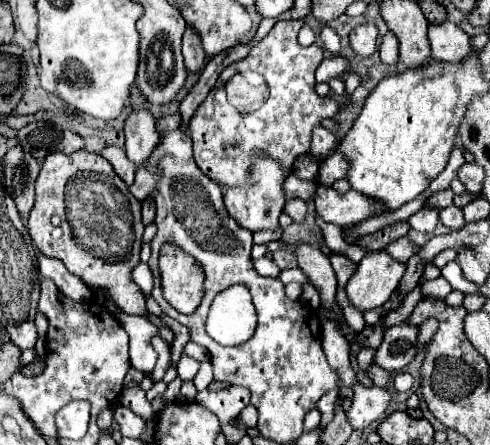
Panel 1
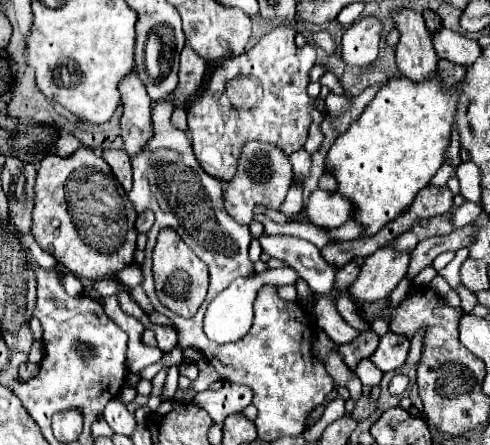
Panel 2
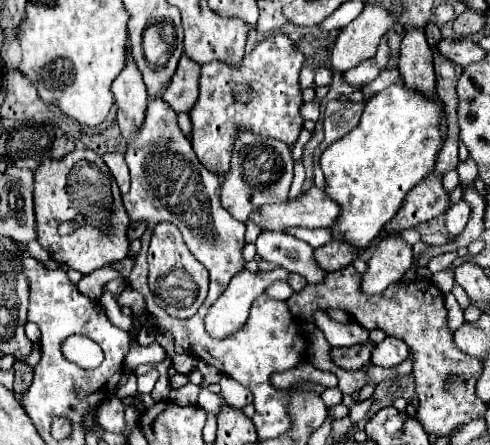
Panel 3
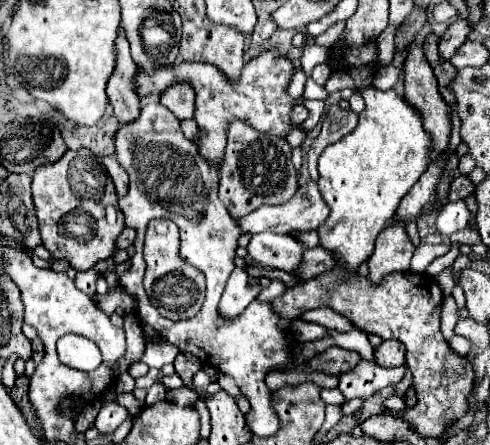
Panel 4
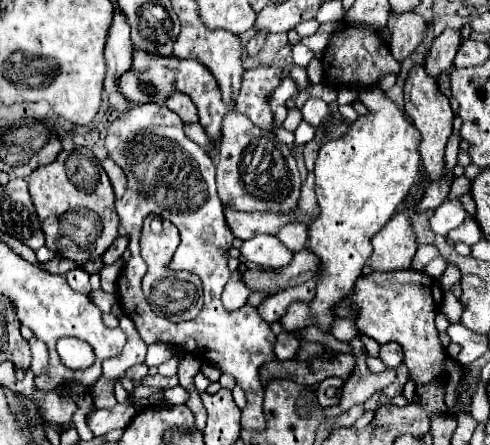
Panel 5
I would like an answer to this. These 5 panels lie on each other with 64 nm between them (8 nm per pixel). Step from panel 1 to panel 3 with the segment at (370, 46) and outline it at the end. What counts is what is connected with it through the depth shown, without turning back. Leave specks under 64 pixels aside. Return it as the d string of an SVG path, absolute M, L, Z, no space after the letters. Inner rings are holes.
M364 2L364 10L354 18L336 38L330 64L334 70L350 70L362 60L368 60L376 54L376 46L392 28L392 18L380 2Z

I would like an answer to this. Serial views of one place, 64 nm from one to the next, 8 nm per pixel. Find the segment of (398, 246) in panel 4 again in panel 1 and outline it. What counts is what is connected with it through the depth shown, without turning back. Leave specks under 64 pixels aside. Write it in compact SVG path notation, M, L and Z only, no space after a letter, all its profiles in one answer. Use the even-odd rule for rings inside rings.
M386 250L366 254L354 276L348 280L346 294L360 312L372 310L390 298L404 272L406 264L394 260Z

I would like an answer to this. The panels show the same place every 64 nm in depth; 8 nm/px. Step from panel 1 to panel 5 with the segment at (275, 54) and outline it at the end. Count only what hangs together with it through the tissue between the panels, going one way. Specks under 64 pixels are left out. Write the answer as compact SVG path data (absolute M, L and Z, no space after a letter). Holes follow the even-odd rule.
M134 50L132 72L124 72L124 80L120 80L120 90L124 92L124 96L128 96L128 100L132 100L132 104L164 102L168 100L168 96L172 96L172 92L188 94L198 108L200 126L204 126L204 130L212 140L218 138L224 110L228 110L220 100L220 90L216 86L216 80L212 80L208 68L204 68L196 60L180 60L174 56L158 56L158 54ZM254 68L246 70L242 88L236 100L236 110L244 112L258 128L272 128L272 112L268 106L268 94L280 84L280 68Z

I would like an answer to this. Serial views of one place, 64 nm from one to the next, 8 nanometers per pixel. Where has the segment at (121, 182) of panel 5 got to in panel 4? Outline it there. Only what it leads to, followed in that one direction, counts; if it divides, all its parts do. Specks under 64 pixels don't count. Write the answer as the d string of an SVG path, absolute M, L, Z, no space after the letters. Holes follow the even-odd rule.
M114 156L102 158L102 164L108 170L108 174L110 174L110 178L112 178L114 186L116 186L116 194L124 196L126 190L128 190L128 174L126 174L126 170L116 162Z

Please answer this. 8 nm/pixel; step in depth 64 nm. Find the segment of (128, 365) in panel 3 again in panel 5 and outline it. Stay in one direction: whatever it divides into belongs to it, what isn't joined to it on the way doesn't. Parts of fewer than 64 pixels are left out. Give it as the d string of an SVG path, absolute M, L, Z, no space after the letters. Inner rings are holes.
M157 342L147 348L146 364L148 366L160 366L162 362L166 362L170 356L175 355L174 347L170 344Z

